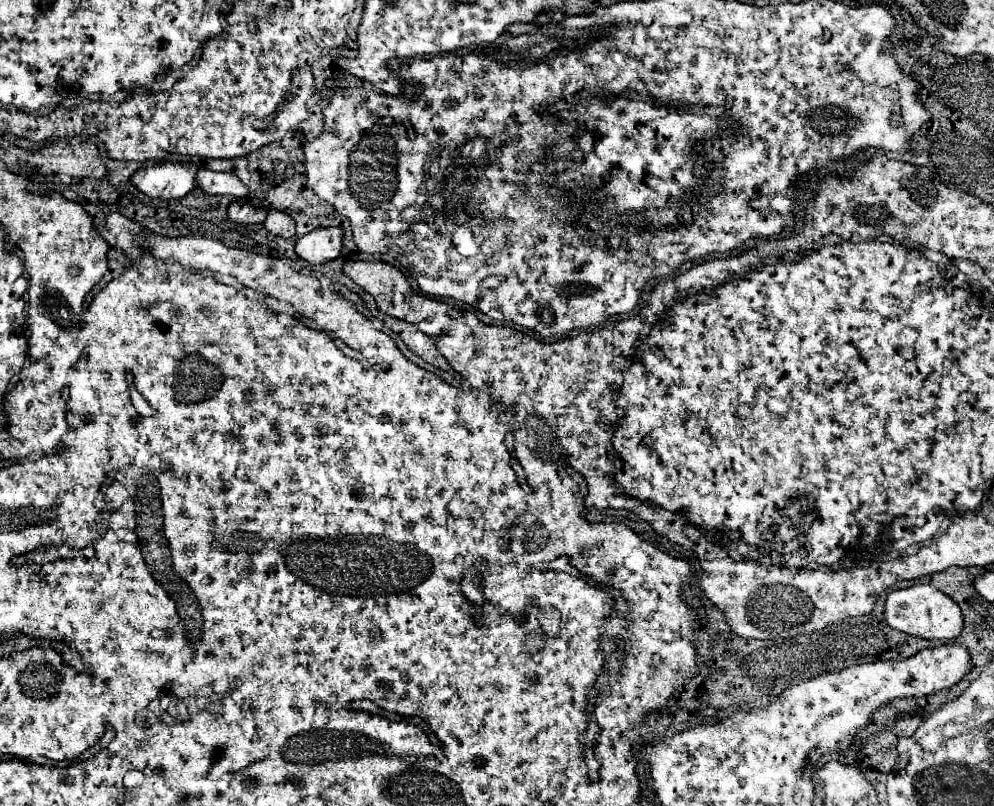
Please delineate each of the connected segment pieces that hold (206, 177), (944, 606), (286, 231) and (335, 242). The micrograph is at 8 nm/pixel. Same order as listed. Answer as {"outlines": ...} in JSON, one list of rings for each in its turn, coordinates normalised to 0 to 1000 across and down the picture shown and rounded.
{"outlines":[[[[200,208],[196,218],[196,228],[206,241],[230,243],[230,246],[248,243],[248,231],[234,213],[212,213],[208,208]]],[[[921,725],[916,730],[906,730],[894,734],[890,744],[890,772],[910,787],[933,792],[933,794],[959,794],[969,779],[969,762],[965,752],[935,725]]],[[[273,261],[265,275],[265,280],[277,290],[277,293],[283,293],[283,295],[295,295],[297,293],[297,275],[293,268],[289,268],[287,263],[281,263],[281,261]]],[[[319,283],[307,293],[303,293],[297,303],[297,313],[301,320],[311,328],[323,328],[337,323],[345,308],[345,288],[343,283]]]]}

